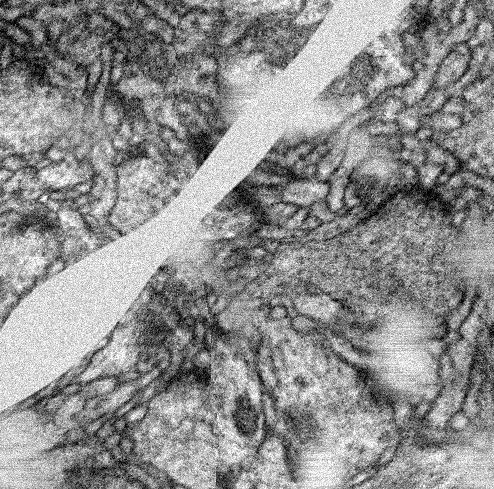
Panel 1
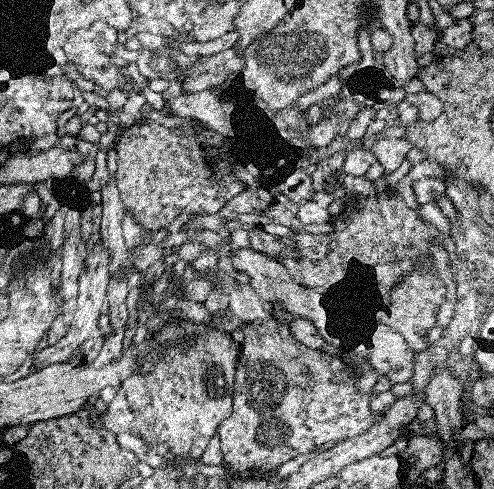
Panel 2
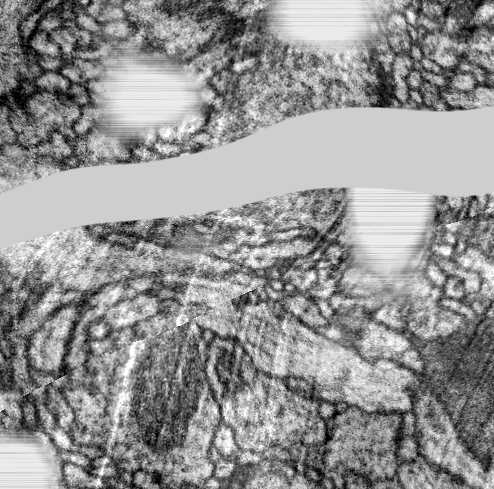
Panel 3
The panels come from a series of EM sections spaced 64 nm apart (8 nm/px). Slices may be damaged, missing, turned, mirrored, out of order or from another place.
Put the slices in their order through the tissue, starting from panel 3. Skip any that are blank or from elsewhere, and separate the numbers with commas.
3, 2, 1

